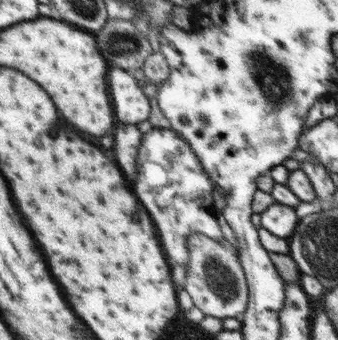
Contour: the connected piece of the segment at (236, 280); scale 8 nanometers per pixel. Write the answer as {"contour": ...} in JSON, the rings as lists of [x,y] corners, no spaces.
{"contour":[[[205,234],[187,237],[186,248],[188,249],[187,291],[194,301],[194,306],[207,316],[222,320],[226,317],[240,318],[248,306],[248,283],[238,258],[238,248],[225,238],[216,240]]]}

